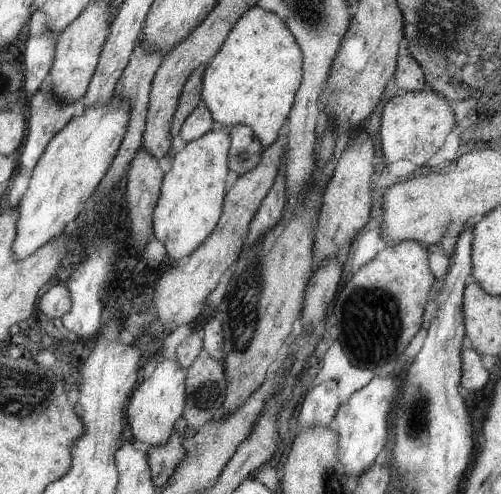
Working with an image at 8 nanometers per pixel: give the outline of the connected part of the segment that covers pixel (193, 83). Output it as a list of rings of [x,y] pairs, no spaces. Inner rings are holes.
[[[200,66],[187,80],[180,96],[180,104],[173,120],[172,135],[179,137],[179,131],[187,117],[199,106],[202,100],[202,78],[205,66]]]

